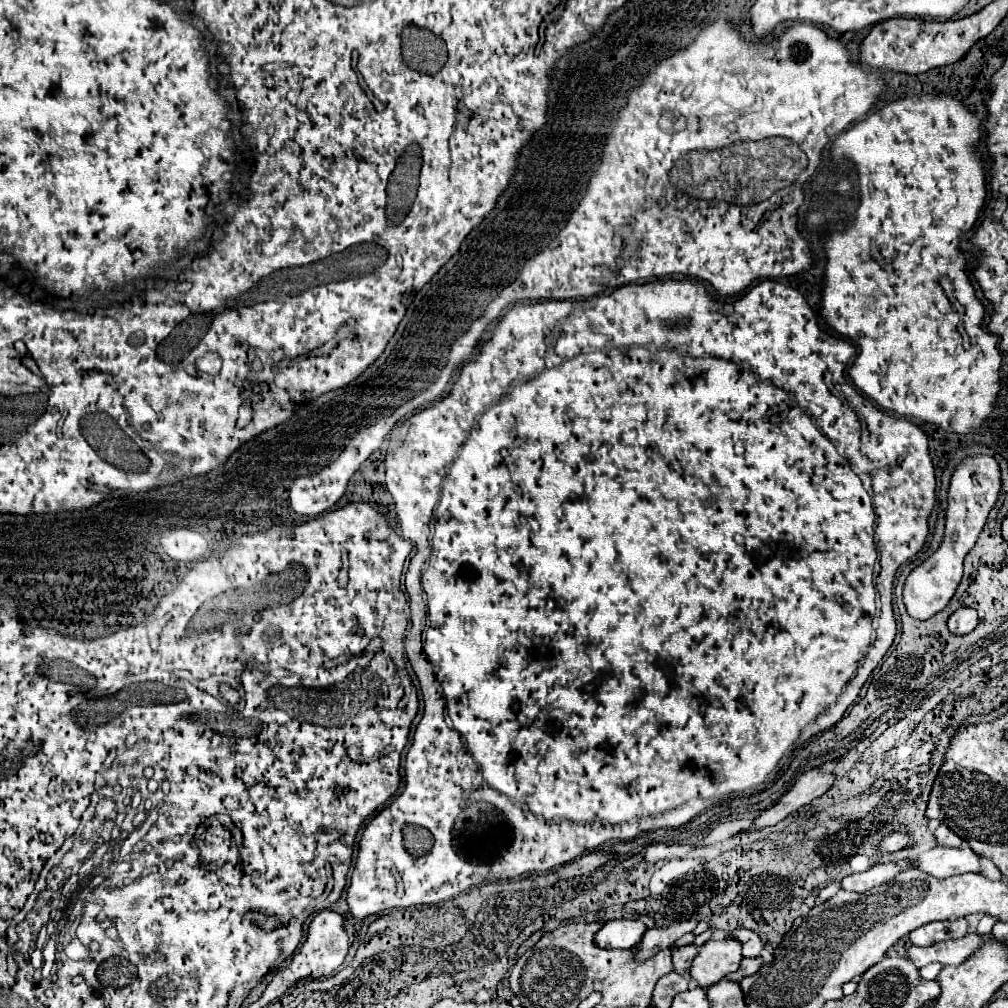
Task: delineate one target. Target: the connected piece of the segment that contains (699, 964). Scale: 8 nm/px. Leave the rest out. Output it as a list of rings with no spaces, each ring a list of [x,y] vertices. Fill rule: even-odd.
[[[710,939],[700,947],[700,953],[692,961],[690,977],[698,987],[706,989],[728,973],[736,971],[742,961],[742,947],[734,939]]]

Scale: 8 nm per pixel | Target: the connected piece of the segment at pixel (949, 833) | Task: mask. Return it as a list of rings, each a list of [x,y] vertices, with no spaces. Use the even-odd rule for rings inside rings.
[[[940,825],[940,827],[934,831],[934,835],[936,835],[936,841],[942,843],[942,845],[958,847],[958,845],[962,843],[962,839],[960,839],[960,837],[950,829],[950,827],[946,827],[946,825]]]

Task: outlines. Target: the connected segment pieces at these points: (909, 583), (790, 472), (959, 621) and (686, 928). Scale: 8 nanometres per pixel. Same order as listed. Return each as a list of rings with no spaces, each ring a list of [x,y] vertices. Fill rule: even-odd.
[[[972,455],[956,465],[948,489],[944,539],[940,547],[906,577],[904,583],[904,605],[910,617],[930,619],[948,605],[962,579],[962,561],[966,553],[974,547],[998,495],[1000,495],[1000,467],[994,457]]]
[[[652,281],[652,283],[644,283],[644,285],[638,285],[638,283],[630,283],[630,285],[622,285],[622,287],[618,287],[618,289],[614,289],[614,291],[612,291],[612,293],[610,293],[610,295],[598,295],[598,297],[590,297],[590,299],[582,299],[582,301],[540,301],[540,303],[532,303],[532,305],[514,305],[514,307],[512,307],[512,309],[510,309],[510,311],[508,311],[508,313],[506,313],[506,315],[502,315],[502,317],[500,317],[500,321],[498,321],[498,323],[496,323],[496,327],[494,327],[494,331],[492,331],[492,337],[490,337],[490,339],[488,339],[488,341],[486,341],[486,343],[482,343],[482,347],[480,347],[480,351],[482,351],[482,353],[478,353],[478,357],[474,357],[474,359],[472,359],[472,361],[468,361],[468,363],[464,363],[464,365],[462,365],[462,369],[460,369],[460,375],[458,375],[458,379],[456,379],[456,381],[454,381],[454,385],[452,385],[452,391],[450,391],[450,393],[448,393],[448,395],[446,395],[446,397],[444,397],[444,399],[440,399],[440,401],[436,401],[436,403],[434,403],[434,405],[432,405],[432,407],[428,407],[428,409],[424,409],[424,411],[420,411],[420,413],[414,413],[414,415],[412,415],[412,417],[408,417],[408,419],[406,419],[406,421],[402,421],[402,423],[398,423],[398,425],[396,425],[396,427],[394,427],[394,429],[392,429],[392,433],[390,433],[390,439],[388,439],[388,449],[386,449],[386,459],[384,459],[384,465],[386,465],[386,489],[388,489],[388,491],[390,491],[390,493],[392,493],[392,497],[393,497],[393,499],[394,499],[394,502],[395,502],[395,512],[396,512],[396,514],[397,514],[397,518],[398,518],[398,520],[399,520],[399,522],[400,522],[400,524],[401,524],[401,528],[402,528],[402,535],[403,535],[403,536],[404,536],[404,537],[405,537],[405,538],[409,538],[409,539],[412,539],[412,541],[414,541],[414,545],[416,545],[416,549],[417,549],[417,552],[416,552],[416,555],[414,555],[414,557],[412,557],[412,561],[410,561],[410,564],[409,564],[409,567],[408,567],[408,570],[407,570],[407,571],[406,571],[406,575],[405,575],[405,581],[404,581],[404,585],[405,585],[405,587],[406,587],[406,589],[408,589],[408,595],[410,595],[410,609],[412,609],[412,629],[410,629],[410,633],[408,633],[408,637],[406,637],[406,641],[404,641],[404,643],[406,643],[406,655],[408,655],[408,659],[410,659],[410,665],[412,665],[412,669],[414,669],[414,673],[416,673],[416,677],[418,677],[418,681],[420,681],[420,689],[422,689],[422,697],[424,697],[424,705],[426,705],[426,711],[424,711],[424,715],[422,715],[422,721],[420,721],[420,723],[418,723],[418,727],[416,727],[416,731],[414,731],[414,741],[412,741],[412,747],[410,747],[410,751],[408,751],[408,755],[406,755],[406,765],[404,765],[404,789],[402,789],[402,795],[398,795],[398,797],[396,797],[396,799],[394,799],[394,801],[392,801],[392,803],[390,803],[390,805],[388,805],[388,807],[384,807],[384,809],[382,809],[382,811],[380,811],[380,813],[378,813],[378,815],[376,815],[376,817],[374,817],[374,819],[372,819],[372,821],[370,821],[370,823],[368,823],[368,825],[366,825],[366,829],[364,829],[364,835],[362,835],[362,839],[360,839],[360,847],[358,847],[358,859],[356,859],[356,865],[354,865],[354,873],[352,873],[352,881],[350,881],[350,887],[348,887],[348,907],[350,907],[350,913],[352,913],[352,915],[354,915],[354,917],[358,917],[358,919],[364,919],[364,917],[368,917],[368,915],[376,915],[376,913],[380,913],[380,911],[386,911],[386,909],[410,909],[410,907],[416,907],[416,905],[434,905],[434,903],[440,903],[440,901],[446,901],[446,899],[452,899],[452,897],[456,897],[456,895],[460,895],[460,893],[462,893],[462,891],[466,891],[466,889],[470,889],[470,887],[474,887],[474,885],[480,885],[480,883],[490,883],[490,881],[500,881],[500,879],[510,879],[510,877],[518,877],[518,875],[522,875],[522,873],[542,873],[542,871],[550,871],[550,870],[551,870],[551,869],[553,869],[553,868],[555,868],[555,867],[557,867],[557,866],[560,866],[560,865],[564,865],[564,863],[570,863],[570,861],[572,861],[572,859],[576,859],[576,857],[580,857],[580,855],[582,855],[582,853],[584,853],[584,851],[580,851],[580,849],[594,849],[594,847],[598,847],[598,845],[602,845],[602,843],[604,843],[604,841],[608,841],[608,839],[634,839],[634,837],[636,837],[636,835],[638,835],[638,833],[642,833],[642,831],[650,831],[650,830],[657,830],[657,829],[676,829],[676,827],[680,827],[680,826],[682,826],[682,825],[684,825],[684,823],[687,823],[687,822],[688,822],[688,821],[690,821],[690,819],[693,819],[693,818],[694,818],[694,817],[696,817],[696,815],[698,815],[698,813],[702,813],[702,811],[704,811],[704,809],[708,809],[708,805],[710,805],[710,803],[712,803],[712,799],[720,799],[720,797],[726,797],[726,799],[733,799],[733,798],[736,798],[736,797],[741,797],[741,796],[743,796],[743,795],[745,795],[745,790],[746,790],[746,789],[748,789],[748,790],[753,790],[753,789],[755,789],[755,788],[757,788],[757,787],[759,787],[759,786],[761,786],[761,785],[762,785],[762,781],[764,781],[764,779],[766,779],[766,777],[768,777],[768,775],[770,775],[770,771],[772,771],[772,769],[774,769],[774,767],[776,767],[776,766],[777,766],[777,765],[778,765],[778,761],[780,761],[780,759],[782,759],[782,755],[784,755],[784,753],[786,753],[786,751],[788,751],[788,749],[790,749],[790,747],[792,747],[792,746],[793,746],[793,745],[794,745],[794,741],[796,741],[796,739],[799,739],[799,737],[800,737],[800,734],[809,734],[809,738],[811,738],[811,737],[812,737],[812,736],[814,736],[814,735],[815,735],[815,734],[816,734],[816,736],[817,736],[817,735],[818,735],[818,734],[820,734],[820,733],[821,733],[821,732],[822,732],[822,731],[824,731],[824,730],[826,730],[826,729],[829,729],[829,728],[831,728],[831,727],[833,727],[833,726],[834,726],[834,725],[835,725],[835,724],[836,724],[836,723],[837,723],[837,722],[838,722],[838,721],[839,721],[839,720],[840,720],[840,719],[841,719],[841,718],[842,718],[842,717],[843,717],[843,715],[844,715],[844,711],[846,711],[846,709],[848,709],[848,707],[850,707],[850,705],[852,705],[852,703],[854,703],[854,701],[856,701],[856,697],[858,697],[858,693],[860,693],[860,689],[862,689],[862,685],[864,685],[864,683],[866,683],[866,679],[868,679],[868,675],[870,675],[870,673],[872,673],[872,669],[874,669],[874,667],[876,667],[876,665],[878,665],[878,663],[880,663],[880,659],[882,659],[882,657],[884,657],[884,655],[886,655],[886,651],[888,651],[888,649],[890,649],[890,645],[892,645],[892,641],[894,641],[894,637],[896,637],[896,621],[894,621],[894,611],[892,611],[892,583],[894,583],[894,573],[896,573],[896,569],[898,569],[898,567],[900,567],[900,565],[902,565],[902,563],[904,563],[904,561],[906,561],[906,559],[910,559],[910,557],[914,557],[914,555],[916,555],[916,553],[918,553],[918,551],[920,551],[920,549],[922,549],[922,545],[924,545],[924,543],[926,543],[926,537],[928,537],[928,515],[930,515],[930,511],[932,511],[932,507],[934,507],[934,499],[936,499],[936,477],[934,477],[934,465],[932,465],[932,459],[930,459],[930,455],[928,455],[928,437],[926,437],[926,433],[924,433],[924,431],[922,431],[922,429],[920,429],[920,427],[916,427],[916,425],[914,425],[914,423],[912,423],[912,421],[908,421],[908,419],[902,419],[902,417],[900,417],[900,419],[896,419],[896,417],[892,417],[892,415],[888,415],[888,417],[886,417],[886,413],[882,413],[882,411],[880,411],[880,409],[876,409],[876,407],[874,407],[874,405],[872,405],[872,401],[868,401],[868,399],[864,399],[864,397],[862,397],[862,395],[860,395],[860,393],[856,393],[856,395],[834,395],[834,393],[832,393],[832,387],[830,387],[830,385],[828,385],[828,381],[826,381],[826,375],[828,375],[828,373],[830,373],[830,375],[832,375],[832,373],[834,373],[834,371],[832,371],[832,369],[846,369],[846,363],[848,363],[848,359],[850,359],[850,357],[852,357],[852,355],[848,355],[848,351],[846,351],[846,355],[842,355],[842,353],[844,353],[844,351],[842,351],[842,349],[854,349],[854,345],[852,345],[852,343],[850,343],[850,341],[846,341],[846,339],[840,339],[840,337],[832,337],[832,335],[830,335],[830,333],[826,333],[826,331],[822,331],[822,329],[820,329],[820,325],[818,325],[818,319],[816,319],[816,315],[814,315],[814,311],[812,311],[812,309],[810,309],[810,305],[808,305],[808,303],[806,303],[806,299],[804,299],[804,297],[802,297],[802,295],[800,295],[800,293],[798,293],[798,291],[796,291],[796,289],[792,289],[792,287],[788,287],[788,285],[784,285],[784,283],[778,283],[778,281],[762,281],[762,283],[760,283],[760,285],[756,285],[756,287],[752,287],[752,289],[750,289],[750,291],[748,291],[748,293],[744,293],[744,295],[742,295],[742,297],[740,297],[740,299],[734,299],[734,301],[720,301],[720,299],[712,299],[712,297],[710,297],[710,293],[708,293],[708,291],[706,291],[706,289],[704,289],[704,287],[702,287],[702,285],[700,285],[700,283],[696,283],[696,281]],[[554,329],[559,329],[559,331],[558,331],[558,332],[557,332],[557,337],[556,337],[556,338],[555,338],[555,339],[554,339],[554,340],[553,340],[553,343],[552,343],[552,344],[551,344],[551,345],[548,345],[548,341],[550,341],[550,339],[552,339],[552,335],[554,335],[554,333],[556,333],[556,332],[554,332]],[[732,361],[742,361],[742,363],[744,363],[744,361],[746,361],[746,363],[748,363],[748,365],[750,365],[750,367],[752,367],[752,371],[754,371],[754,373],[756,373],[756,375],[758,375],[758,377],[760,377],[760,375],[770,375],[770,377],[766,377],[766,379],[770,379],[770,381],[772,381],[772,383],[774,383],[774,385],[772,385],[772,383],[770,383],[770,385],[766,385],[766,383],[764,383],[764,381],[760,381],[760,379],[756,379],[756,375],[754,375],[754,373],[752,373],[752,371],[750,371],[750,369],[748,369],[748,367],[744,367],[744,365],[740,365],[740,363],[732,363]],[[780,387],[784,387],[784,389],[786,389],[786,391],[788,391],[788,393],[792,393],[792,395],[794,395],[794,401],[796,401],[796,403],[798,403],[798,405],[794,405],[794,403],[792,403],[792,401],[790,401],[790,397],[788,397],[788,395],[786,395],[786,391],[784,391],[784,389],[780,389]],[[800,407],[802,407],[802,409],[804,409],[804,411],[810,411],[810,415],[812,415],[812,417],[814,417],[814,419],[816,419],[816,423],[818,423],[818,427],[820,427],[820,431],[822,431],[822,433],[824,433],[824,435],[826,435],[826,437],[828,437],[828,439],[830,439],[830,441],[832,441],[832,443],[834,443],[834,445],[836,445],[836,447],[840,447],[840,449],[842,449],[842,451],[844,451],[844,454],[843,454],[843,455],[841,455],[841,454],[840,454],[840,453],[838,453],[838,451],[836,451],[836,447],[834,447],[834,445],[832,445],[832,443],[830,443],[830,441],[828,441],[828,439],[826,439],[826,437],[824,437],[824,435],[822,435],[822,433],[820,433],[820,431],[818,431],[818,427],[816,427],[816,425],[814,425],[814,423],[812,423],[812,419],[810,419],[810,417],[808,417],[808,415],[806,415],[806,413],[804,413],[804,411],[802,411],[802,409],[800,409]],[[878,558],[880,558],[880,565],[882,565],[882,569],[880,569],[880,573],[878,573],[878,577],[876,577],[876,571],[875,571],[875,563],[876,563],[876,561],[877,561],[877,560],[878,560]],[[875,584],[876,584],[876,589],[878,589],[878,593],[880,593],[880,613],[878,613],[878,629],[876,629],[876,627],[877,627],[877,626],[876,626],[876,617],[875,617],[875,613],[876,613],[876,603],[875,603],[875,597],[876,597],[876,589],[875,589]],[[427,595],[428,595],[428,621],[430,621],[430,627],[428,627],[428,629],[426,629],[426,643],[424,643],[424,653],[426,653],[426,657],[424,657],[424,653],[422,653],[422,639],[420,639],[420,635],[422,635],[422,629],[424,629],[424,625],[426,625],[426,601],[424,601],[424,597],[425,597],[425,598],[427,598]],[[444,699],[446,699],[446,700],[445,700],[445,715],[450,715],[450,717],[449,717],[449,716],[445,716],[445,717],[444,717],[444,715],[436,715],[436,709],[444,709]],[[460,733],[462,733],[462,735],[464,735],[464,737],[466,737],[466,741],[468,741],[468,751],[470,751],[470,752],[469,752],[469,754],[470,754],[470,755],[468,755],[468,751],[464,751],[464,743],[462,743],[462,735],[460,735]],[[471,803],[478,803],[478,809],[464,809],[464,805],[465,805],[465,804],[466,804],[466,805],[469,805],[469,804],[471,804]]]
[[[968,607],[954,611],[948,619],[948,629],[956,635],[966,635],[966,633],[974,631],[976,625],[978,625],[978,615],[974,609],[968,609]]]
[[[688,919],[682,923],[674,923],[670,927],[660,927],[660,929],[648,929],[644,933],[644,939],[640,941],[640,953],[636,955],[636,959],[650,959],[654,957],[660,949],[670,947],[674,941],[678,941],[682,935],[694,931],[698,925],[698,921]]]

